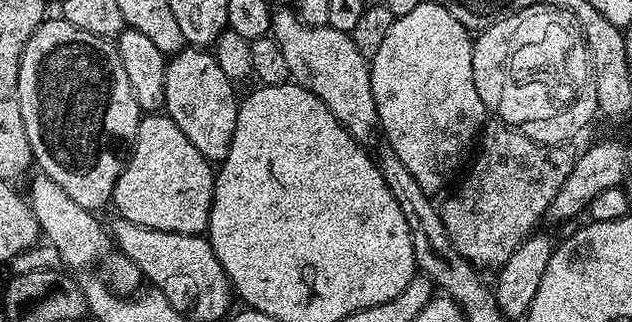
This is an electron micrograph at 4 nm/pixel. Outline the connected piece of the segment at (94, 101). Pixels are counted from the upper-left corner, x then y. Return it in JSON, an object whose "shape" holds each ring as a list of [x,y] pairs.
{"shape":[[[61,19],[43,21],[22,52],[18,98],[37,168],[39,165],[44,176],[58,184],[80,207],[99,211],[109,206],[124,168],[124,158],[133,146],[138,124],[144,116],[136,103],[136,95],[132,95],[117,44],[104,37],[88,35],[88,31],[80,31],[80,27],[72,27],[72,23]]]}

